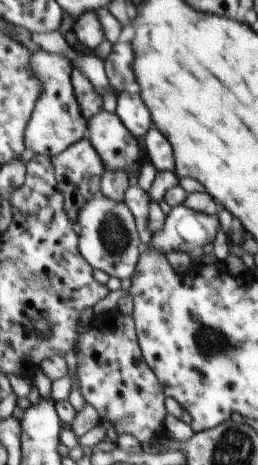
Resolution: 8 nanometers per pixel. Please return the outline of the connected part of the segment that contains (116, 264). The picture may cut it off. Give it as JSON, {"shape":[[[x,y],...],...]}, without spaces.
{"shape":[[[99,194],[93,196],[77,214],[77,233],[79,252],[92,264],[93,269],[100,269],[111,277],[127,279],[135,271],[141,252],[141,243],[136,230],[134,217],[123,202],[111,201]]]}

